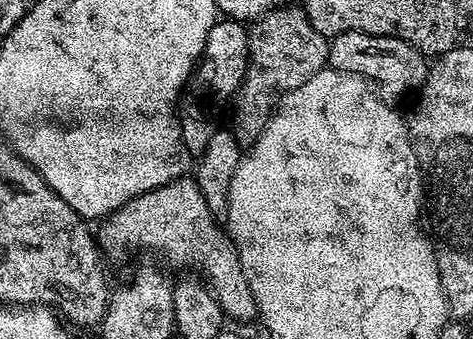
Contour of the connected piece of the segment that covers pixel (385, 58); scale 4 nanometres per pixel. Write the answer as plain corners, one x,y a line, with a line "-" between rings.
360,31
341,33
330,40
327,61
334,70
359,75
378,85
388,96
403,95
406,91
418,92
427,79
429,70
428,60
413,45
393,37
370,35

